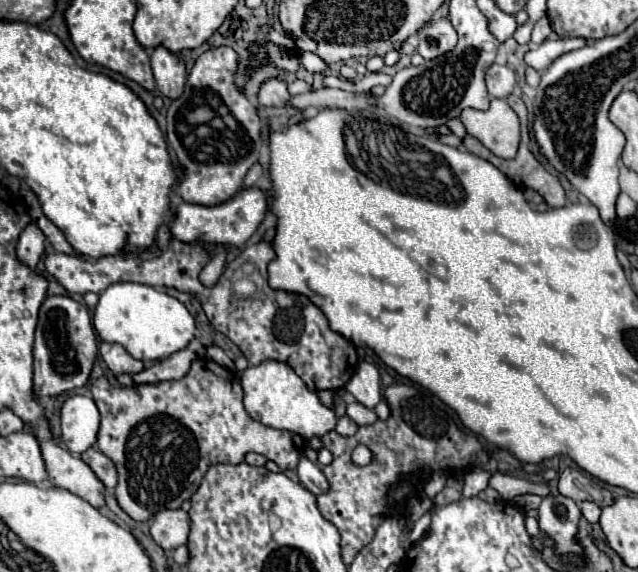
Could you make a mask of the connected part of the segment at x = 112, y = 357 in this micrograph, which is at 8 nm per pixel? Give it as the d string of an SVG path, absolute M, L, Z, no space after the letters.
M101 342L99 354L113 374L135 374L143 370L143 362L135 360L121 344Z

